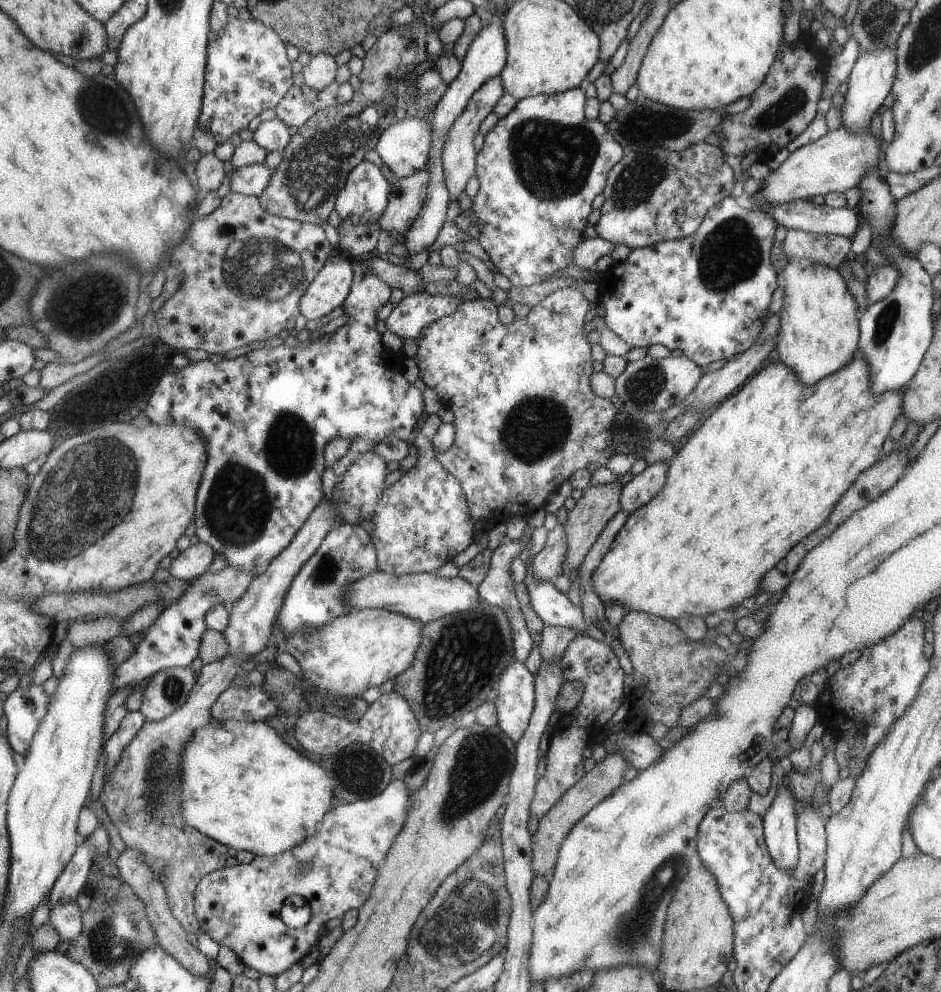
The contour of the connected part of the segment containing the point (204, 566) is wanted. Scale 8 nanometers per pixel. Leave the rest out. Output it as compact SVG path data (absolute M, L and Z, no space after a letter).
M205 542L190 544L186 550L182 550L174 555L169 572L173 578L180 580L190 580L208 571L208 567L214 558L216 551L210 548Z

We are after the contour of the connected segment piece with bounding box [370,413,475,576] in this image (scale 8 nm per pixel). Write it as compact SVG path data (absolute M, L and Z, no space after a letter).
M437 413L426 415L423 418L421 428L415 434L412 442L418 450L416 465L408 472L402 473L400 479L393 486L384 488L383 494L376 502L376 510L371 519L374 529L370 536L378 553L377 560L380 571L396 576L434 572L474 543L475 525L463 486L440 464L435 448L432 446L432 438L441 424Z

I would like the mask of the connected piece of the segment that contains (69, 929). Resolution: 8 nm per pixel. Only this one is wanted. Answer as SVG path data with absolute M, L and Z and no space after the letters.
M60 902L58 906L51 907L50 922L56 925L56 928L63 936L63 940L76 940L84 932L83 916L80 902Z

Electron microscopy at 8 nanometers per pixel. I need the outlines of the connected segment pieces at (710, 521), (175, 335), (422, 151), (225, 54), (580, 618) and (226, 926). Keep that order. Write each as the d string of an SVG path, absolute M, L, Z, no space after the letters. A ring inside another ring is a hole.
M856 352L852 362L846 364L840 371L832 372L832 375L828 375L810 386L804 386L798 380L796 372L792 372L792 368L782 362L770 363L761 367L748 382L737 389L718 406L711 416L708 416L708 419L704 420L702 426L694 431L686 444L675 454L669 464L667 482L659 494L643 507L628 515L628 520L614 538L608 554L602 558L602 562L598 564L594 574L590 576L592 588L598 594L598 598L602 598L605 605L620 604L626 613L648 612L667 621L676 621L676 618L686 616L686 614L705 618L708 614L715 613L716 610L733 609L740 604L745 604L745 601L751 599L752 596L760 594L758 590L760 590L762 576L768 570L772 570L804 536L808 536L810 532L820 528L828 520L828 516L831 516L835 504L841 499L840 496L850 490L852 484L859 479L863 472L878 462L880 448L882 448L890 428L902 412L905 388L886 390L878 396L872 396L870 384L872 384L870 370L868 370L868 362L862 356L862 352Z
M233 192L226 194L220 205L212 213L194 222L192 238L191 248L184 252L185 258L180 259L180 266L184 272L183 284L173 296L170 296L162 308L156 311L154 333L159 338L162 338L166 344L170 344L170 346L174 346L174 348L179 350L192 348L192 350L204 350L210 355L224 355L226 352L234 350L234 348L240 348L240 346L246 346L246 344L252 344L252 342L268 342L270 338L278 336L282 330L292 330L295 327L296 318L301 314L299 300L303 298L304 292L315 280L316 275L319 274L324 264L327 263L328 258L330 258L330 252L332 252L332 244L328 242L326 232L324 232L322 226L271 215L264 210L263 205L260 204L259 197Z
M420 115L403 116L380 135L378 154L400 179L426 167L431 150L432 130Z
M238 17L230 18L226 22L220 38L214 39L208 50L200 128L208 130L214 136L216 144L228 141L232 134L239 134L240 130L246 128L252 118L256 118L267 108L274 109L293 87L292 78L294 78L294 74L292 74L292 64L286 56L286 43L279 34L252 18L247 20L240 20Z
M528 565L523 582L530 595L530 605L543 620L545 626L560 626L570 628L570 630L576 628L578 632L584 634L589 622L583 610L576 608L566 594L558 591L554 587L553 580L546 580L546 582L536 580L532 576L532 568Z
M404 779L394 780L378 796L350 806L342 804L336 812L326 812L320 830L314 836L308 836L304 842L282 854L255 856L248 864L238 863L212 871L199 883L195 892L195 913L202 921L202 930L220 946L232 948L246 967L258 970L261 975L278 976L292 964L303 960L312 944L318 942L318 930L330 918L341 918L351 909L359 909L368 900L379 868L404 827L410 802L411 793ZM292 894L302 896L311 908L309 922L300 928L288 927L279 916L286 898Z

